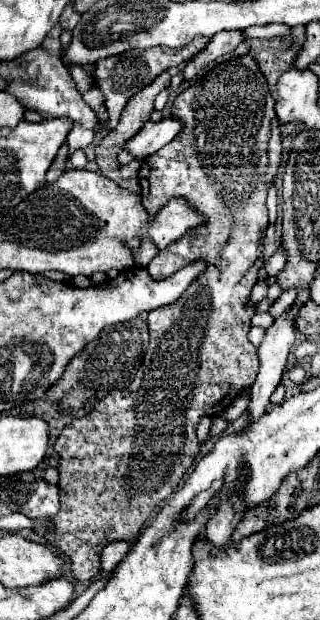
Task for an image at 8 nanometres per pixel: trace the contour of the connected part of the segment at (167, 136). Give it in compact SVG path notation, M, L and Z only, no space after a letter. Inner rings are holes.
M167 116L159 122L147 122L143 126L143 130L125 144L125 150L133 152L135 160L141 162L149 154L157 152L167 142L171 142L181 130L183 130L183 122L179 118L173 118L173 116Z

